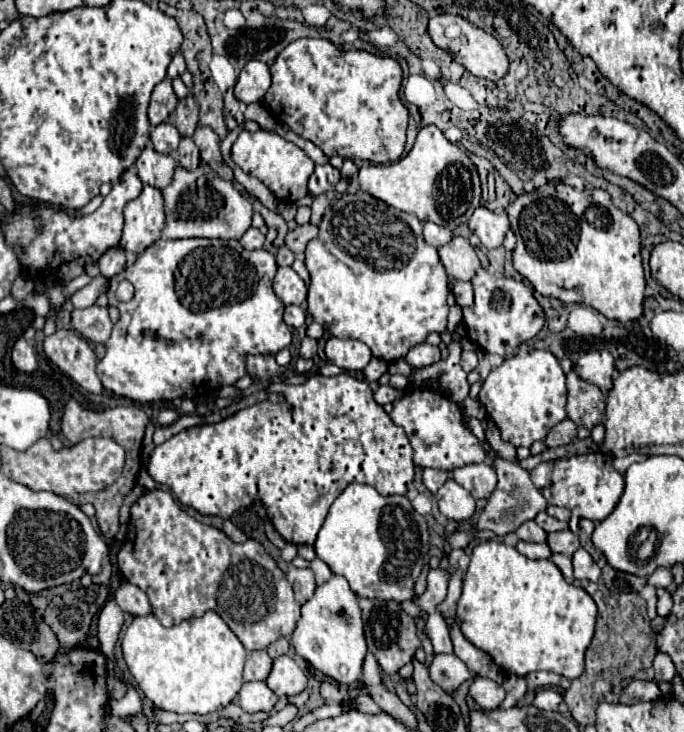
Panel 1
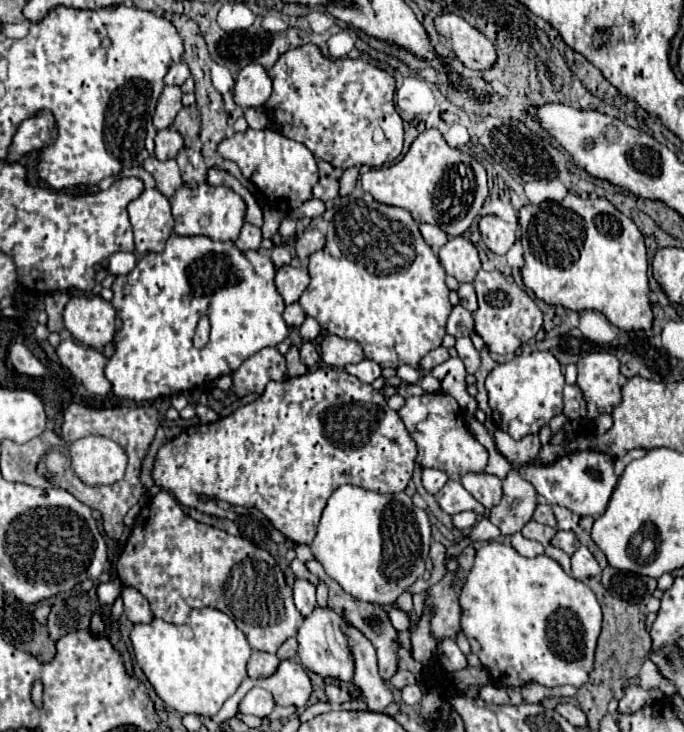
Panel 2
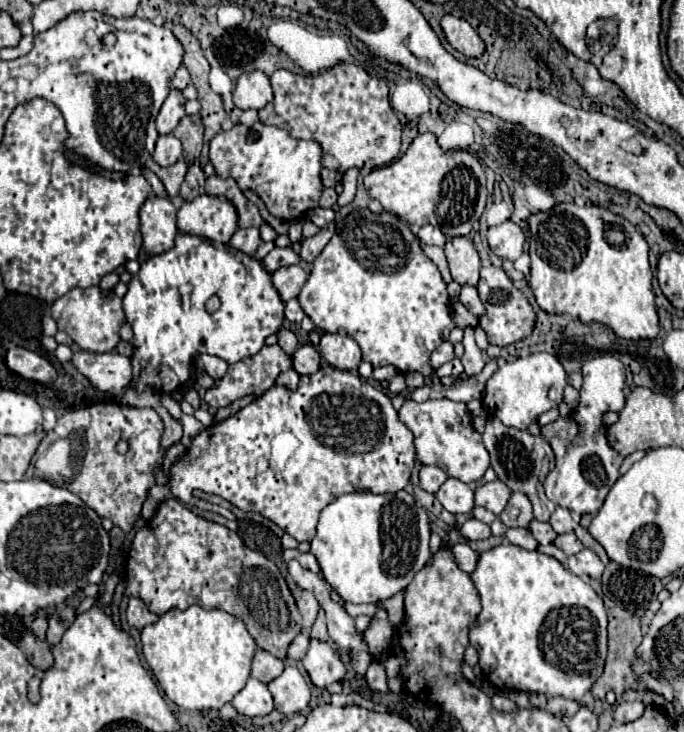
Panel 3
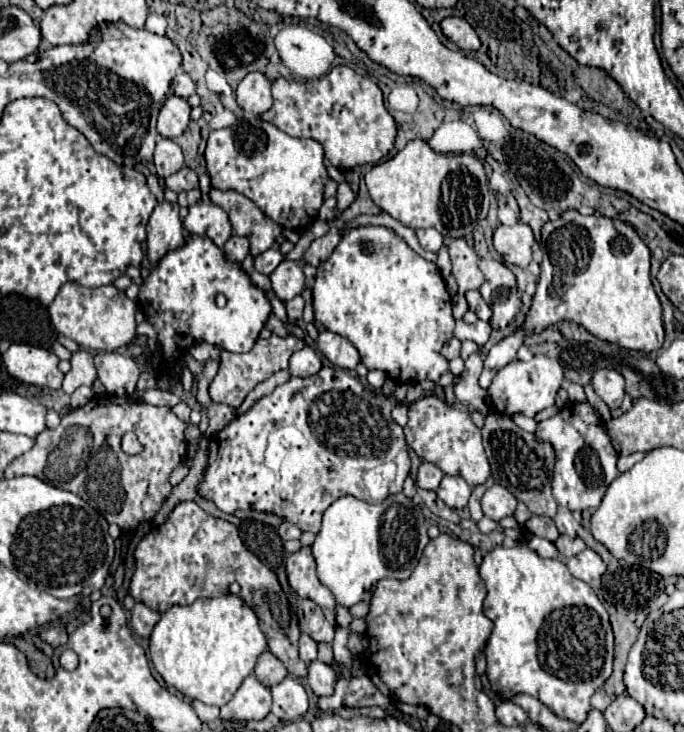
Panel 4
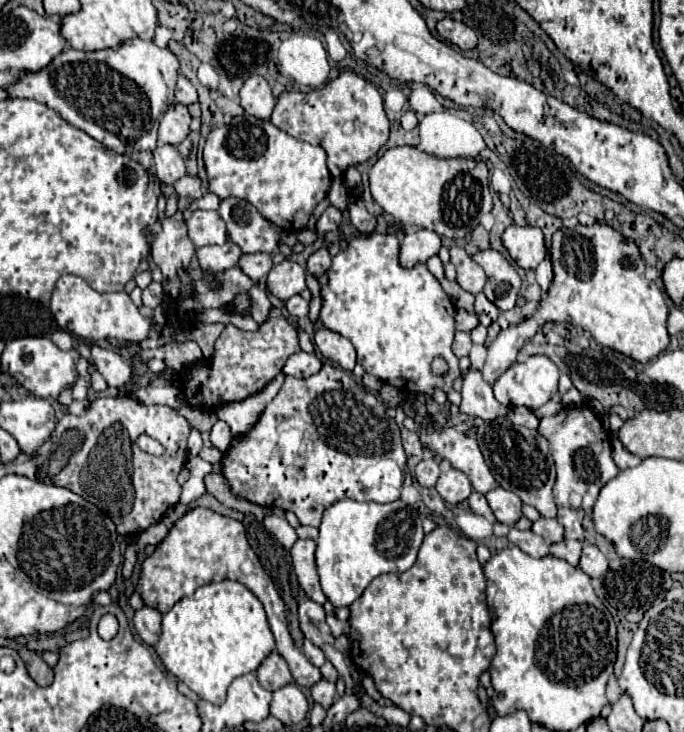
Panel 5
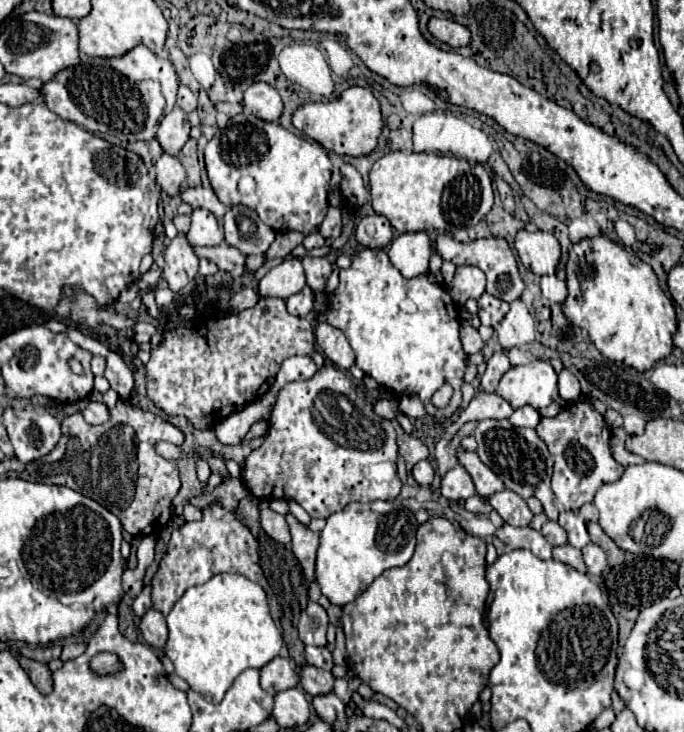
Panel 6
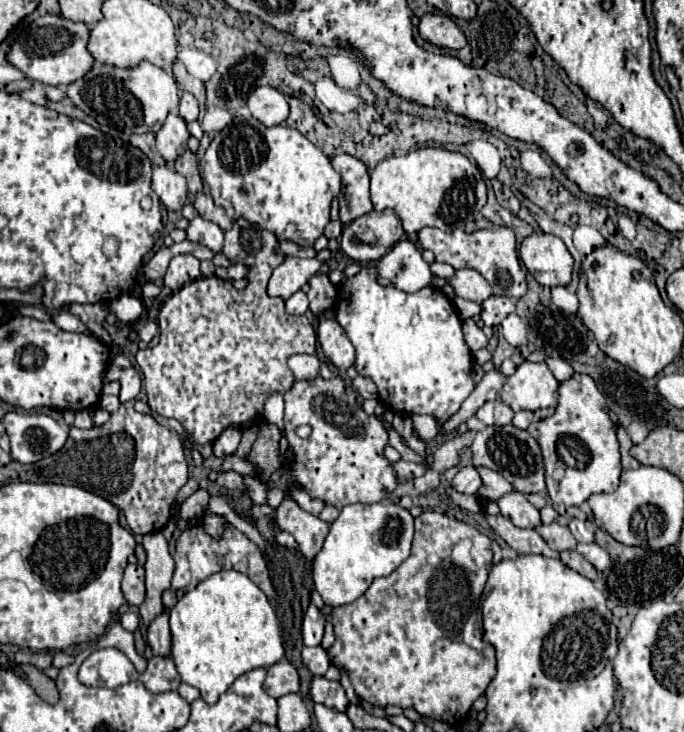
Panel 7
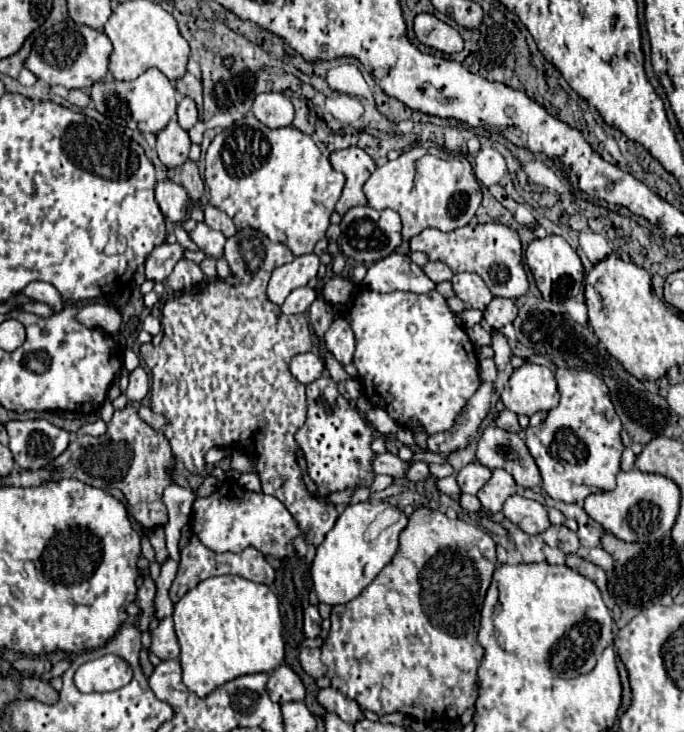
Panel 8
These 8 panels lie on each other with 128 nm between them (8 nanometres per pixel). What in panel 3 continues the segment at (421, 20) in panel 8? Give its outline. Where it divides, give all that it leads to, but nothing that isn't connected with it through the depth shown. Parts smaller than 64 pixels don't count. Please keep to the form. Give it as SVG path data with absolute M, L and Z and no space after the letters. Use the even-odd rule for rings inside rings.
M444 16L440 24L442 24L446 40L450 42L452 48L456 48L458 52L462 52L468 58L482 56L484 42L466 20L456 18L456 16Z

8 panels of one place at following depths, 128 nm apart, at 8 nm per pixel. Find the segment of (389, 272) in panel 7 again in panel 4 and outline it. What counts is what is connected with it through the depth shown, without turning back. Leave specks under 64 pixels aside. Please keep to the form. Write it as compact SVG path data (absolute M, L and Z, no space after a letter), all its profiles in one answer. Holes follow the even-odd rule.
M426 228L426 230L416 230L416 236L418 236L418 242L424 250L432 250L432 252L438 252L440 246L442 246L442 234L434 228Z

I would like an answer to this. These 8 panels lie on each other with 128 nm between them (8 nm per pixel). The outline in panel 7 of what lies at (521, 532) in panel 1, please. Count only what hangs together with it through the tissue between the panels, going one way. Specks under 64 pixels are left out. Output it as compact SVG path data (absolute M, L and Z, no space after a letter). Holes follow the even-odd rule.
M552 522L552 524L544 524L538 528L538 534L548 542L548 546L552 550L574 550L576 548L576 540L570 532L568 526L560 526L558 522Z

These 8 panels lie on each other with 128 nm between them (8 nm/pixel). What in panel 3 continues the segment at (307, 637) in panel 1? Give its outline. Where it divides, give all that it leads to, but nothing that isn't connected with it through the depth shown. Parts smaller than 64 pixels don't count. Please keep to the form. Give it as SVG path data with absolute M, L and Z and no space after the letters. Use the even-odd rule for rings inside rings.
M310 640L310 650L302 660L312 684L316 688L328 688L330 684L344 678L346 668L336 656L334 642L318 642Z

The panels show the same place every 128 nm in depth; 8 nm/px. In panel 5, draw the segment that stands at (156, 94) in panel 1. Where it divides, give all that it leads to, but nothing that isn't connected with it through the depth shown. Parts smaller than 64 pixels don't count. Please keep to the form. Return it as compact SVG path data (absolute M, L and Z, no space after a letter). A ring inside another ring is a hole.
M170 104L170 108L166 110L166 114L160 120L160 128L158 128L158 140L162 144L180 144L188 132L190 132L190 114L188 108L184 104Z

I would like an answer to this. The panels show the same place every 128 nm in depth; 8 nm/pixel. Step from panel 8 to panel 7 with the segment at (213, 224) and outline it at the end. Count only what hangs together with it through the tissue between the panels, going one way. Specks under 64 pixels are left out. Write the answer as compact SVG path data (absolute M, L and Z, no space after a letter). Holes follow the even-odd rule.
M206 194L196 196L194 208L198 210L198 214L200 214L202 218L206 218L206 220L218 224L222 230L230 230L230 228L232 228L232 220L230 220L228 214L224 212L224 208L214 206L214 202L212 202L210 196L206 196Z

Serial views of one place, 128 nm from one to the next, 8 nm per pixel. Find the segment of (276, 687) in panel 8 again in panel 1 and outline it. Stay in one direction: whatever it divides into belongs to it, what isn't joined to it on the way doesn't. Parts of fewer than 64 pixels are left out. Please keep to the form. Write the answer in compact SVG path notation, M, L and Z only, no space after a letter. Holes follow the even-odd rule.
M260 650L260 652L250 652L246 658L246 666L244 666L244 682L250 680L266 680L270 670L272 670L272 658L268 656L268 652Z

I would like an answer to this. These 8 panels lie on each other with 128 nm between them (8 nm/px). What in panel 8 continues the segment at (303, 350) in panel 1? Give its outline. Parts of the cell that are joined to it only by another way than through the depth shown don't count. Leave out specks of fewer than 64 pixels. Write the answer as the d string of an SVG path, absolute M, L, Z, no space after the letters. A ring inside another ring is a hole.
M306 352L306 354L298 354L292 358L290 364L290 372L294 374L294 378L298 378L302 384L310 384L314 380L318 380L324 372L324 362L320 356Z

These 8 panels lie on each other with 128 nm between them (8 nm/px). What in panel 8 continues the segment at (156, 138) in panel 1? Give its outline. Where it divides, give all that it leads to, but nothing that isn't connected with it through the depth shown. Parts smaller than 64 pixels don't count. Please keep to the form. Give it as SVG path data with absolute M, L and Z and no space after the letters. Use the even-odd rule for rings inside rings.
M164 180L164 182L156 184L156 202L158 202L162 214L166 216L166 220L170 220L170 222L182 222L188 214L188 206L190 206L188 192L172 180Z

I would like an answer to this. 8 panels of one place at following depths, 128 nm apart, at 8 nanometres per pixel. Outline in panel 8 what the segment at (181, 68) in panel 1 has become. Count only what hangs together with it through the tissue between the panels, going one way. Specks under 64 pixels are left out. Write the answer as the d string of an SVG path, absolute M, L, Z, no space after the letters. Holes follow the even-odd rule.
M182 98L180 104L178 104L178 124L184 128L184 130L190 130L194 124L198 122L198 110L196 110L196 104L188 98Z

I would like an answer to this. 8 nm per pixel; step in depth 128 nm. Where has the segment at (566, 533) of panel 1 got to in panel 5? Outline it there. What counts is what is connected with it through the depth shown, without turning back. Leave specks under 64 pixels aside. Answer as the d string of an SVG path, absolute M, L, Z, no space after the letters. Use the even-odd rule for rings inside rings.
M562 540L562 542L550 546L552 556L562 558L562 560L570 562L572 566L578 566L580 552L582 552L582 542L578 542L578 540Z

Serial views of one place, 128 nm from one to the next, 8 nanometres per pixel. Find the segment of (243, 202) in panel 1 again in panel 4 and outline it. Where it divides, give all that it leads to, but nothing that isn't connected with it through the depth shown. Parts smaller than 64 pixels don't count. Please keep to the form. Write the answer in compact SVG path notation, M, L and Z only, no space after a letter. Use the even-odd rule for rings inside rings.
M194 204L188 208L188 216L184 218L184 228L196 236L208 236L216 246L224 246L232 236L232 226L228 222L226 212L216 204Z

